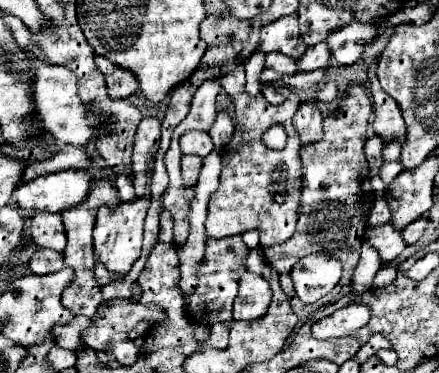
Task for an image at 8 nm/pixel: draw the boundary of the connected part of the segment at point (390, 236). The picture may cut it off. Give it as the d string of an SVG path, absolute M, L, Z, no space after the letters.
M386 222L382 226L372 228L366 236L370 240L370 244L374 248L378 248L380 256L382 256L382 264L392 262L406 246L404 246L404 238L402 238L404 230L396 230L396 226L392 226L392 222Z

